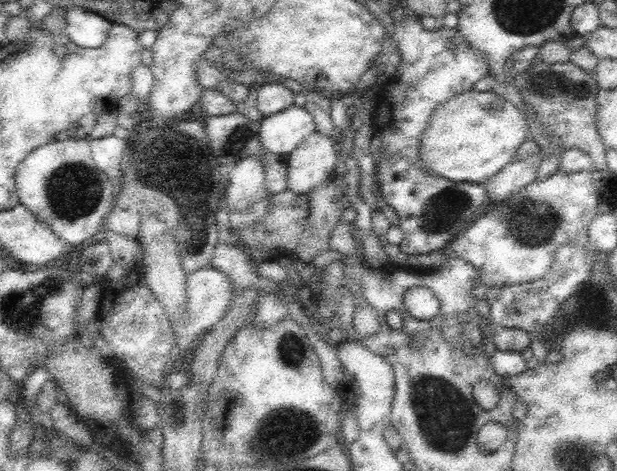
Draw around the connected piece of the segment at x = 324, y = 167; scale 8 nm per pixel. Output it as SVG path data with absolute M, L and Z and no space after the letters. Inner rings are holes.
M317 130L311 132L287 155L287 190L304 195L328 182L334 173L338 155L332 137Z

